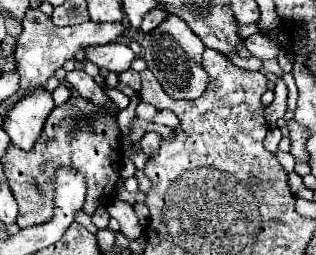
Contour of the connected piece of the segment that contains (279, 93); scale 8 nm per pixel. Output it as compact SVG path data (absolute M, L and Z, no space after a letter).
M281 78L277 79L273 102L265 107L265 116L270 127L276 127L276 122L282 118L287 110L286 86Z

